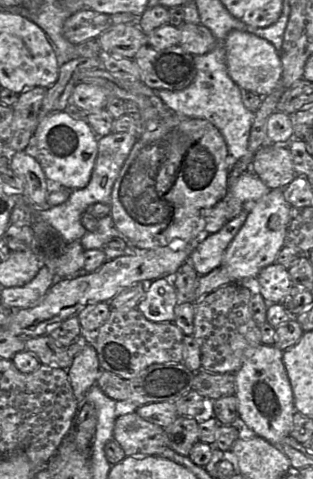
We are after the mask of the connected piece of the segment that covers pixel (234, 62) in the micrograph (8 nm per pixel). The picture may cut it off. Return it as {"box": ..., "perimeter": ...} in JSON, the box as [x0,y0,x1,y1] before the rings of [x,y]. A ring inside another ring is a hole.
{"box":[225,30,282,96],"perimeter":[[[233,30],[226,37],[225,49],[228,74],[241,90],[266,96],[276,88],[282,76],[282,62],[280,53],[269,41],[251,33]]]}

